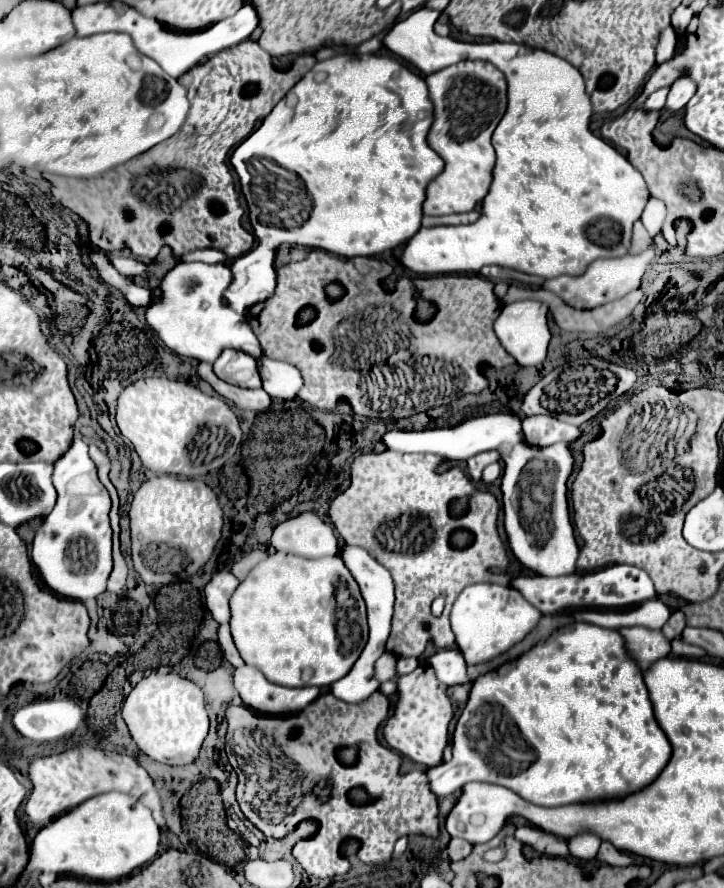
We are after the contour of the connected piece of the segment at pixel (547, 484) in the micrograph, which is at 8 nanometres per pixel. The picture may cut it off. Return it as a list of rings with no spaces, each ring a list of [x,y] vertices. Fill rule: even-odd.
[[[485,414],[475,416],[475,422],[479,422],[479,452],[499,450],[505,462],[505,476],[501,482],[505,510],[503,524],[513,556],[521,566],[539,576],[573,574],[579,548],[567,510],[567,480],[575,464],[569,444],[557,442],[547,448],[529,446],[521,440],[519,426],[515,430],[515,414]]]

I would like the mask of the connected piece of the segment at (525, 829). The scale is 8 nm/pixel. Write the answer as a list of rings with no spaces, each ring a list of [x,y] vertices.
[[[519,826],[515,830],[515,838],[533,846],[537,852],[541,854],[549,854],[549,856],[561,856],[561,858],[569,858],[569,848],[567,848],[567,840],[547,834],[539,828],[529,828],[529,826]]]

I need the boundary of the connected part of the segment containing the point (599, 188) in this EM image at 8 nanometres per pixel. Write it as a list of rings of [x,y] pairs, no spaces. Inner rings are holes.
[[[419,8],[413,10],[409,16],[405,16],[405,20],[399,20],[393,30],[385,36],[385,46],[395,52],[397,56],[401,56],[403,60],[407,60],[409,64],[413,64],[417,70],[421,70],[425,76],[433,74],[437,70],[443,70],[447,66],[453,66],[461,60],[489,60],[491,64],[495,64],[499,70],[503,70],[505,78],[507,78],[507,86],[509,86],[509,104],[507,104],[507,112],[505,118],[501,118],[499,126],[493,132],[493,148],[497,152],[497,164],[493,170],[493,184],[489,188],[489,194],[483,198],[483,206],[481,206],[481,216],[475,224],[469,226],[433,226],[433,228],[421,228],[409,242],[407,248],[401,256],[401,262],[405,268],[417,272],[417,274],[459,274],[459,272],[479,272],[485,264],[497,264],[503,268],[511,268],[517,272],[525,272],[525,274],[533,274],[533,276],[541,276],[541,278],[553,278],[559,274],[583,274],[585,266],[589,266],[595,258],[613,258],[613,256],[625,256],[631,244],[631,228],[633,222],[641,218],[641,212],[649,200],[649,190],[645,186],[643,176],[631,166],[631,162],[621,156],[611,144],[607,144],[603,138],[597,138],[591,130],[589,130],[589,118],[591,118],[591,100],[585,92],[585,84],[583,84],[583,76],[581,72],[571,66],[567,60],[545,52],[545,50],[537,50],[537,48],[529,48],[523,44],[513,44],[513,42],[459,42],[453,38],[443,38],[437,36],[433,32],[433,24],[439,18],[440,13],[431,8]]]

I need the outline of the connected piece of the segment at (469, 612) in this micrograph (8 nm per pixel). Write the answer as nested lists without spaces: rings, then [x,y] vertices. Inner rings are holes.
[[[473,584],[457,596],[451,610],[451,628],[467,664],[479,664],[503,654],[523,640],[531,628],[537,626],[539,618],[539,610],[535,610],[535,606],[531,606],[515,588],[499,584]]]

